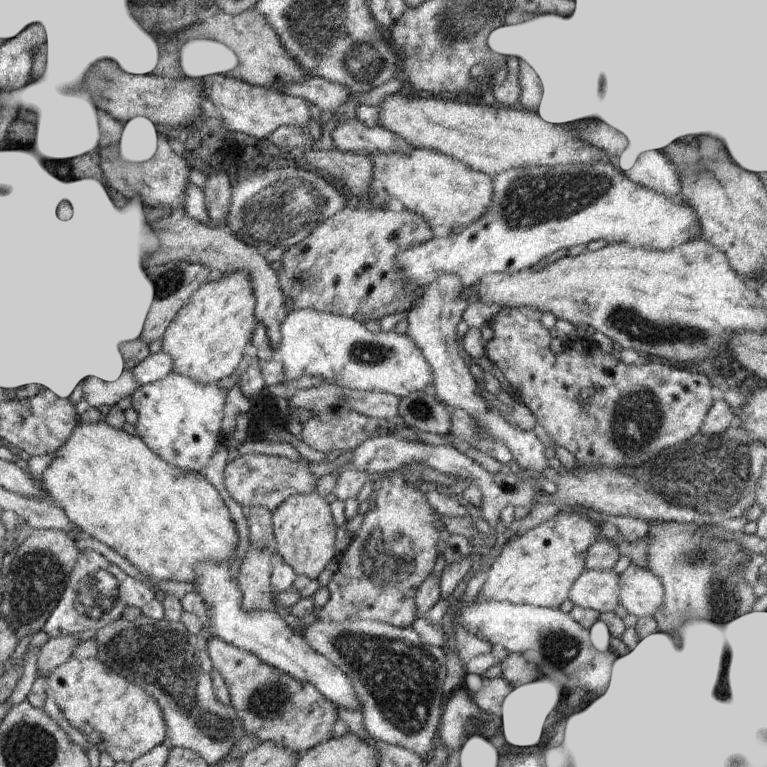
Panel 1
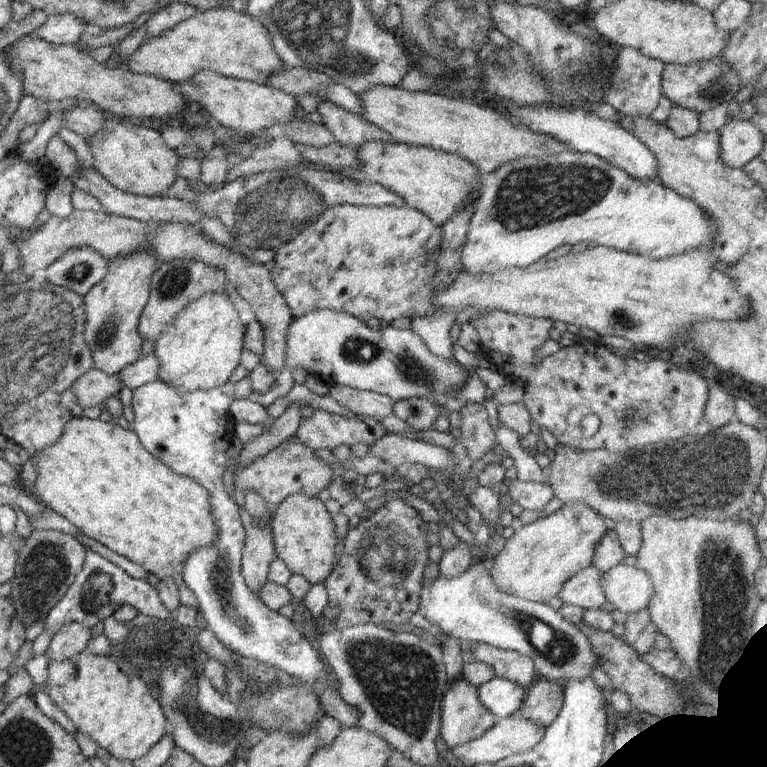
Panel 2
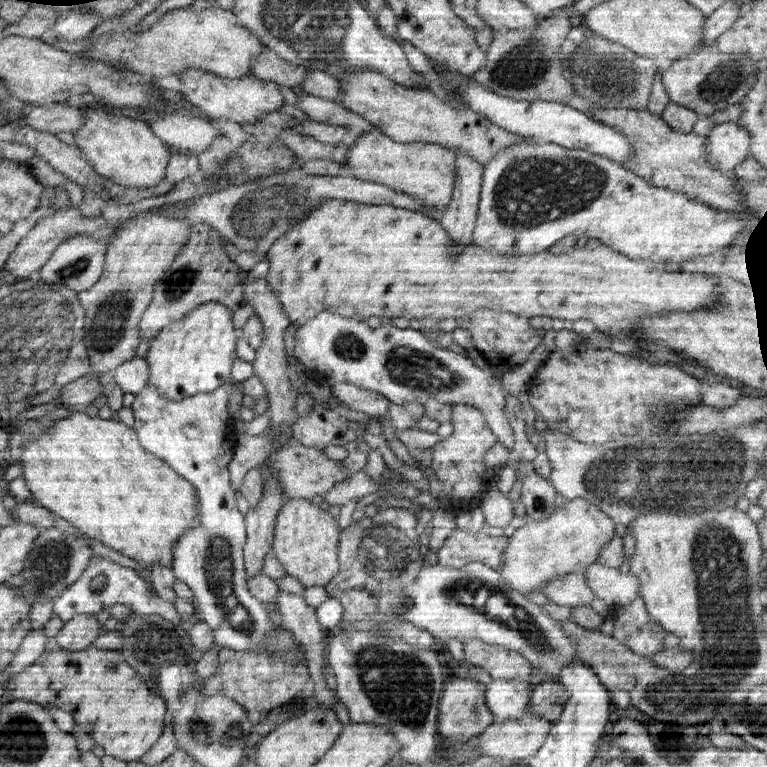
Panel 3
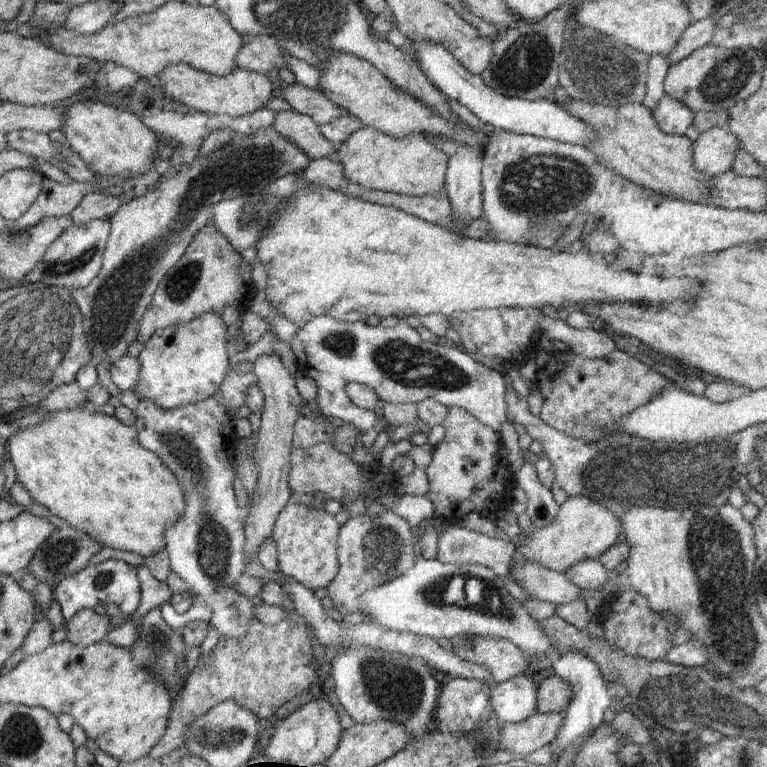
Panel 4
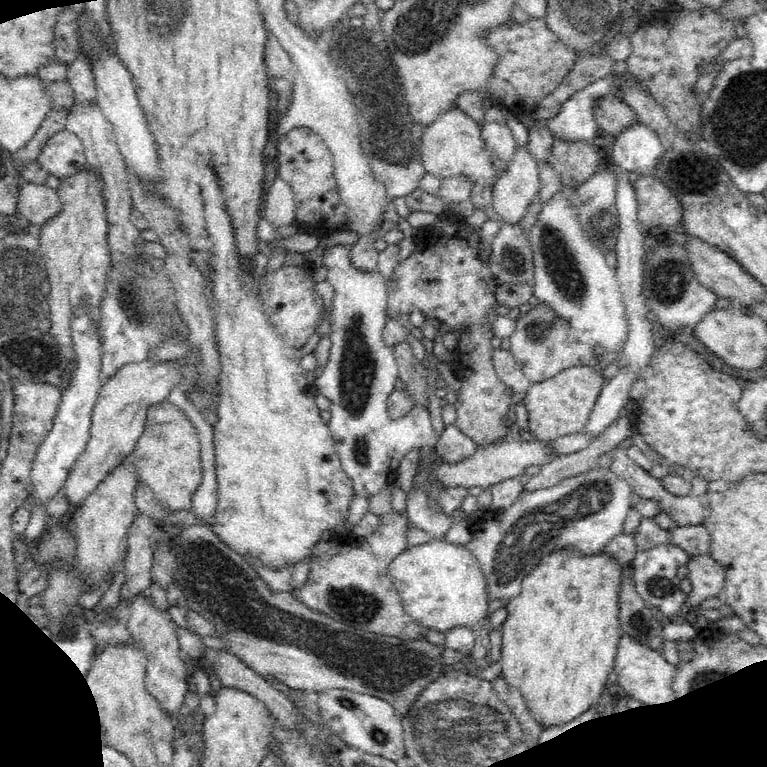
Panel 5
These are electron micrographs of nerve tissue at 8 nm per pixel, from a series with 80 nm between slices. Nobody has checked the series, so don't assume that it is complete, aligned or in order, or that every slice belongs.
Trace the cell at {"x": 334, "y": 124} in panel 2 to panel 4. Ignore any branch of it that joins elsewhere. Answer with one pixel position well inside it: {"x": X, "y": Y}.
{"x": 310, "y": 102}

